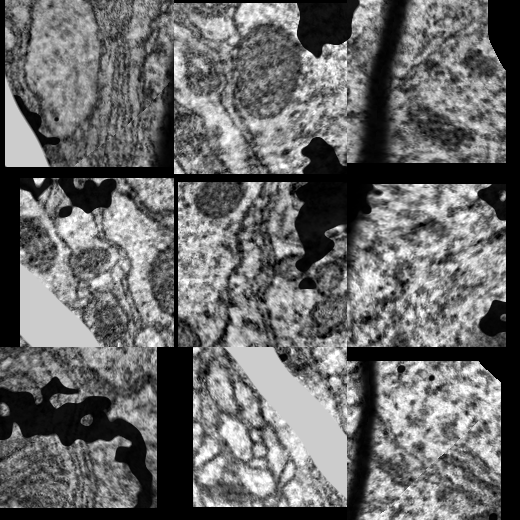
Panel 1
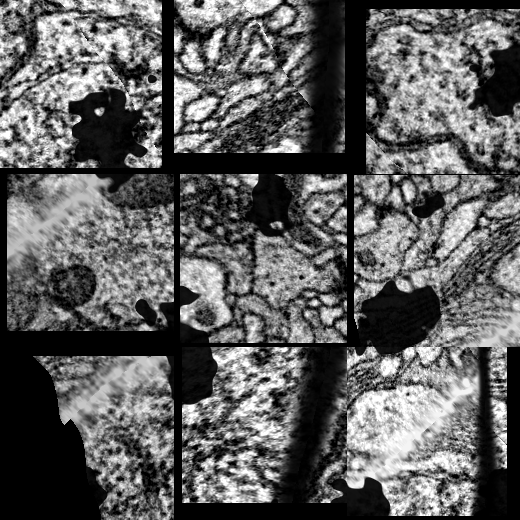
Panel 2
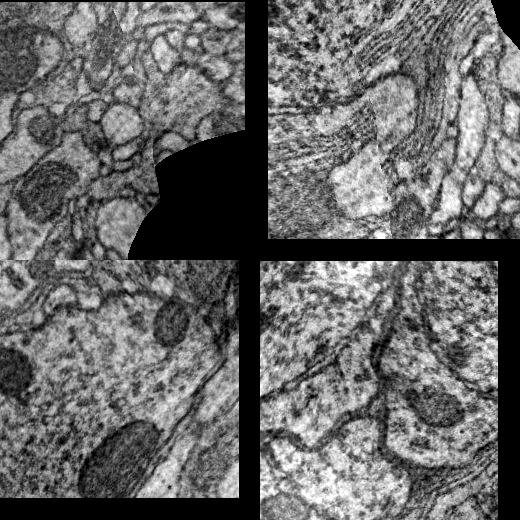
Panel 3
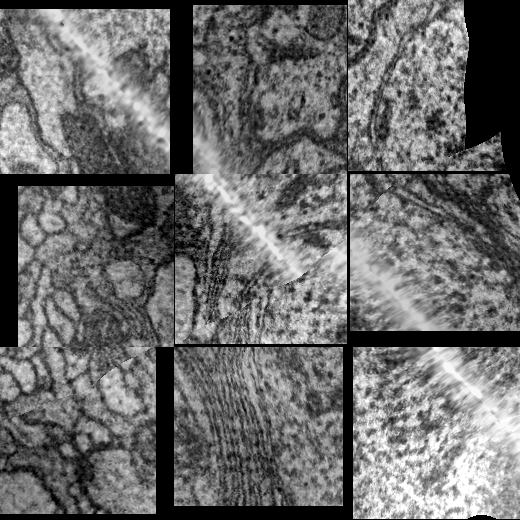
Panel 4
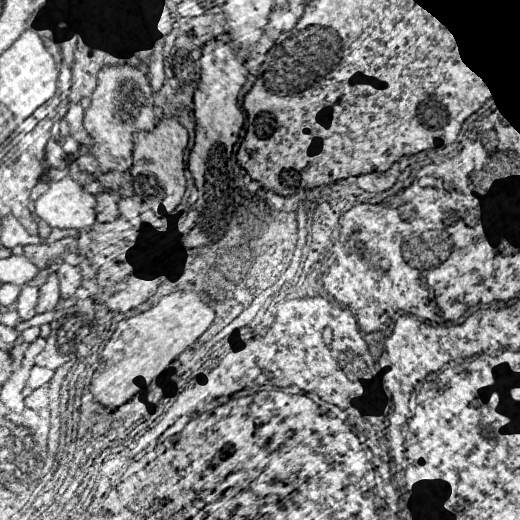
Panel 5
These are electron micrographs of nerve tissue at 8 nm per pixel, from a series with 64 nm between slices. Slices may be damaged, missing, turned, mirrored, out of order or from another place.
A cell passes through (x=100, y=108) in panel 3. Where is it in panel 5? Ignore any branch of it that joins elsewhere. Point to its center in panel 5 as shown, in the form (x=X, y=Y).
(x=107, y=205)

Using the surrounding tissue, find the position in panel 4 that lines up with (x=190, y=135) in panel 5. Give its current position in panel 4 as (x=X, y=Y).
(x=30, y=107)

